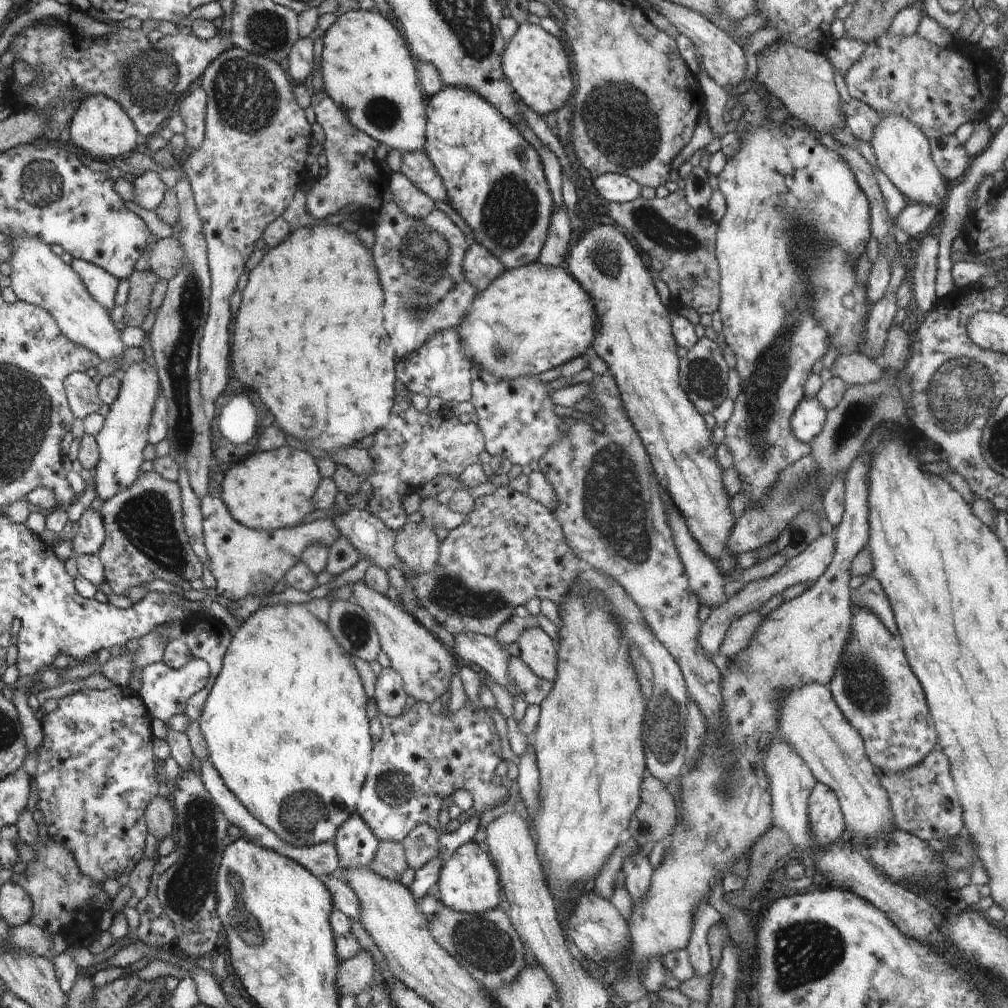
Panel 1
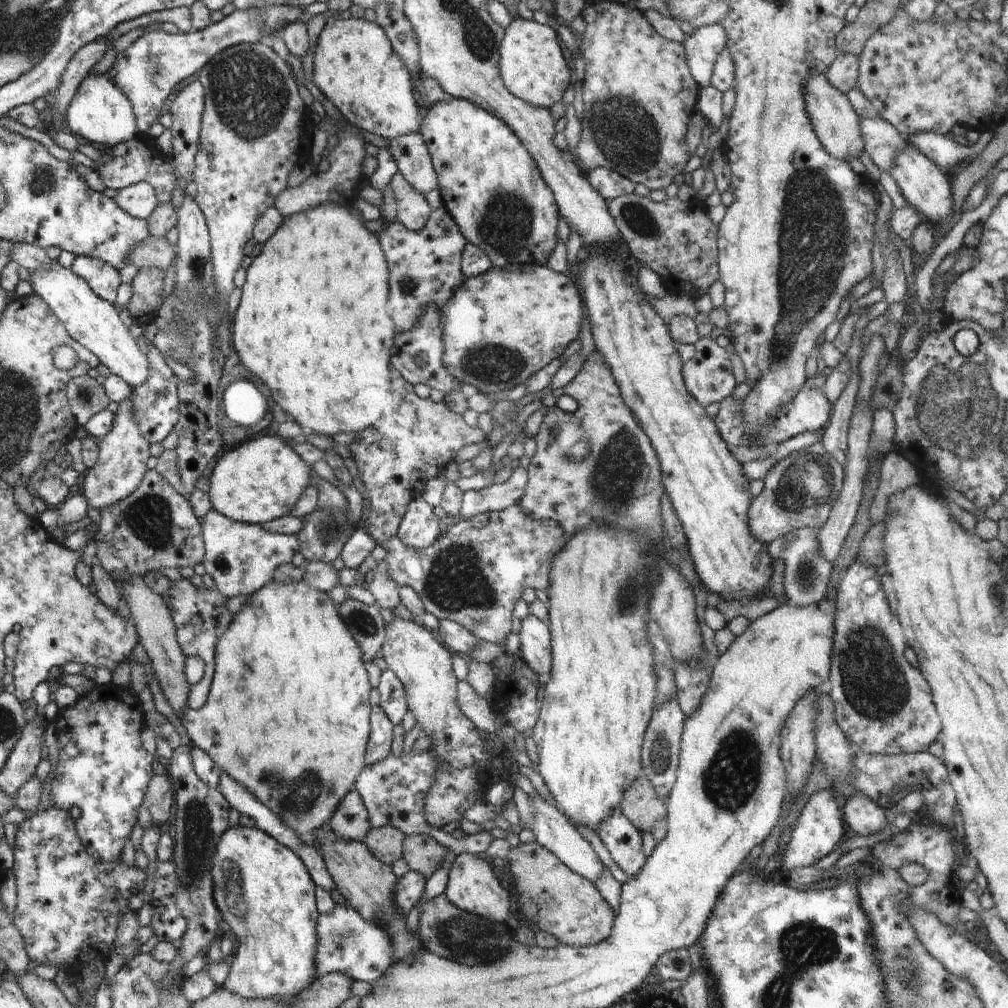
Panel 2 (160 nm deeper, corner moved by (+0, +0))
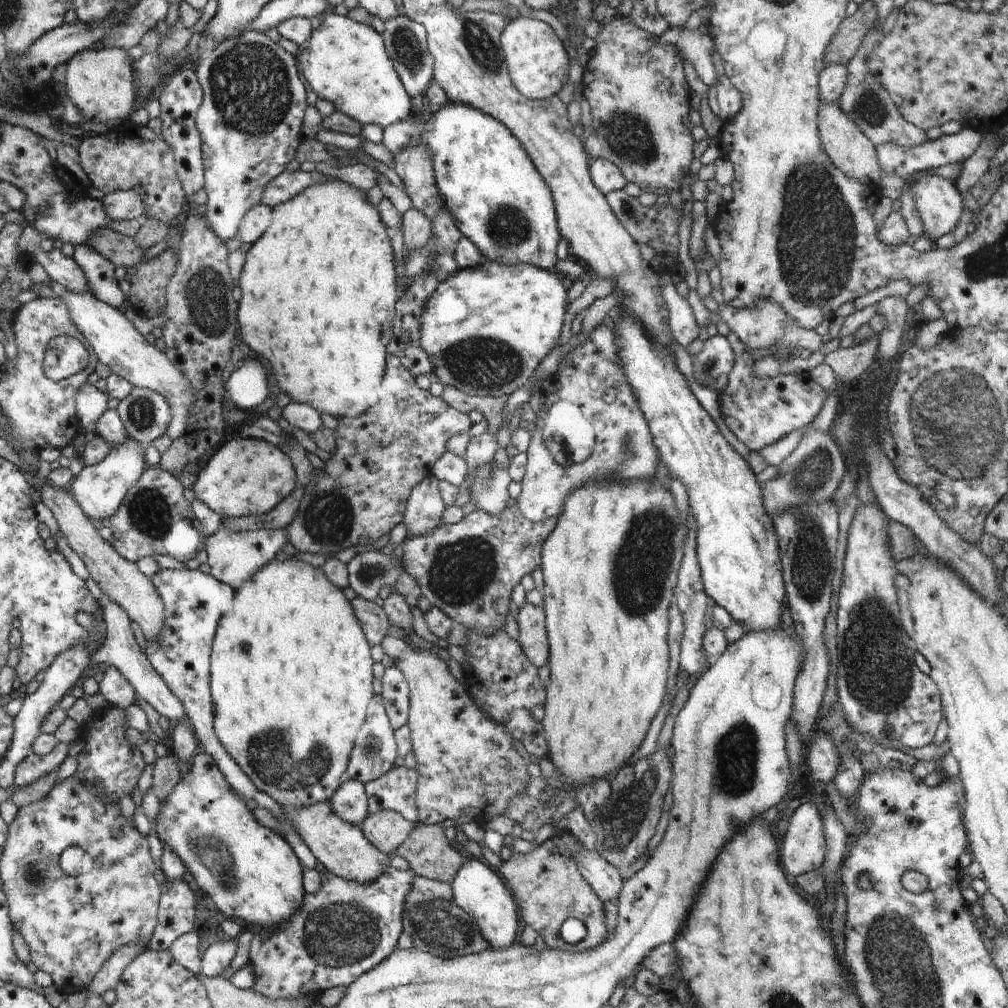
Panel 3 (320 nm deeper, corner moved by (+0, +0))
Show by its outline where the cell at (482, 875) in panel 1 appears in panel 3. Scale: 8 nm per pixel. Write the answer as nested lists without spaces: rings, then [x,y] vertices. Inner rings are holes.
[[[474,858],[464,859],[462,866],[458,869],[454,880],[450,886],[453,890],[454,902],[464,911],[467,912],[479,924],[481,935],[486,939],[492,949],[503,949],[510,946],[517,937],[518,932],[518,909],[515,903],[515,898],[509,888],[504,885],[505,882],[496,875],[490,866],[480,862],[479,859]]]

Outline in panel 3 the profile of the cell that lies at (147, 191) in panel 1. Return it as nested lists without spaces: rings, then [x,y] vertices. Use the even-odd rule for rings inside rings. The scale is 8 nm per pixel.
[[[134,191],[108,193],[100,201],[102,201],[108,218],[115,221],[138,219],[145,214],[145,206],[141,196]]]

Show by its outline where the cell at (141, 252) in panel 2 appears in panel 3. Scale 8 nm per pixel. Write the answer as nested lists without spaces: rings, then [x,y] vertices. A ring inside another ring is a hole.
[[[108,227],[96,229],[86,240],[85,244],[92,250],[107,258],[115,266],[137,266],[141,262],[144,253],[136,243],[133,237],[129,237]]]

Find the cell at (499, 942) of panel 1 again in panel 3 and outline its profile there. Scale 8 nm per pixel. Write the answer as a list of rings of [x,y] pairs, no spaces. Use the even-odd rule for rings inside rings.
[[[413,874],[413,885],[409,894],[406,895],[401,921],[403,932],[412,937],[414,947],[437,957],[455,959],[456,957],[479,953],[490,948],[486,939],[481,935],[479,924],[475,923],[473,918],[454,902],[452,887],[449,884],[420,875]]]

